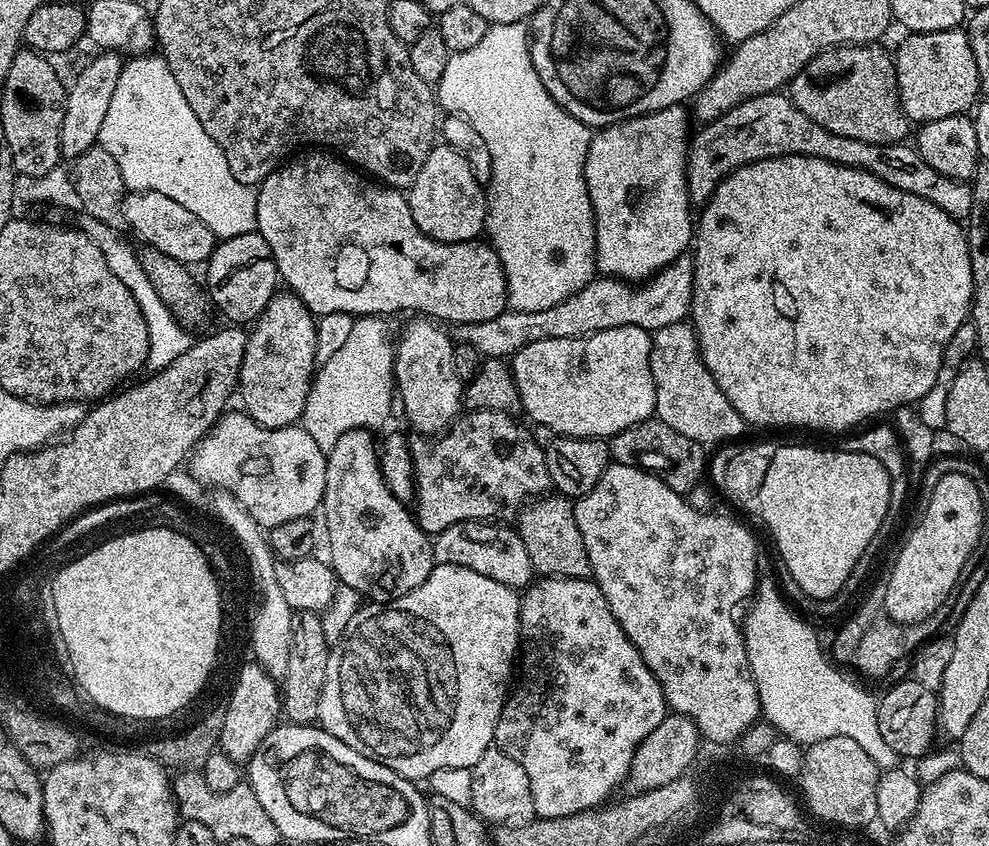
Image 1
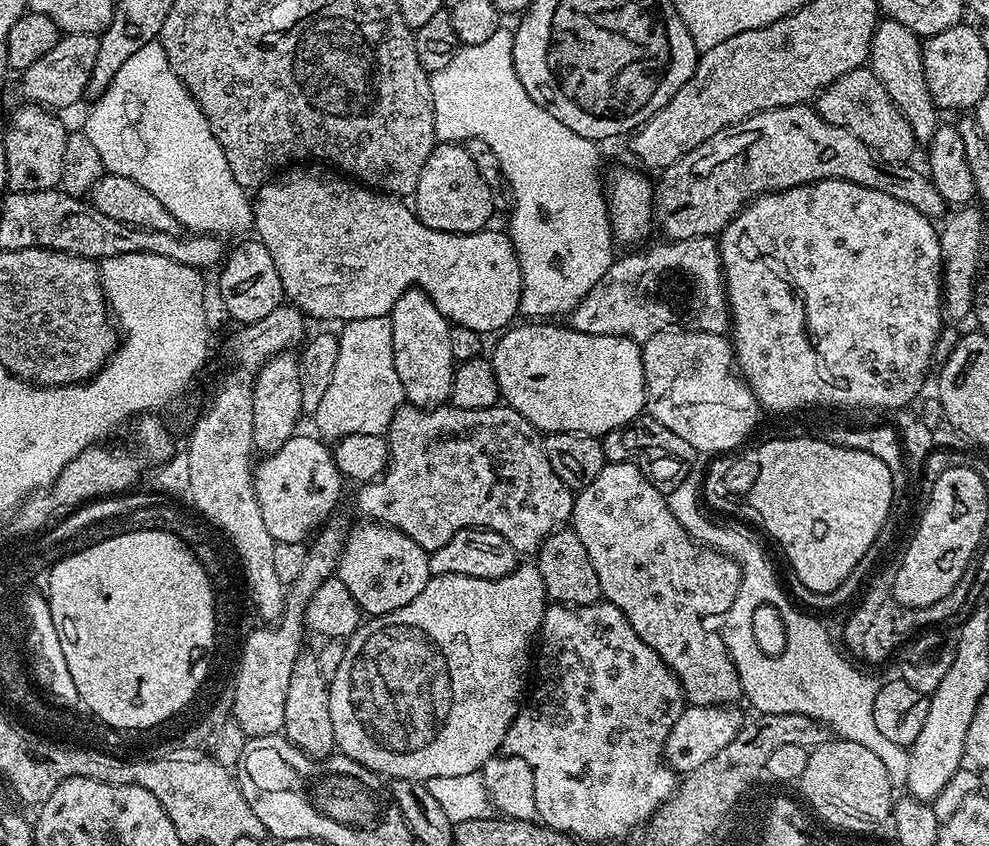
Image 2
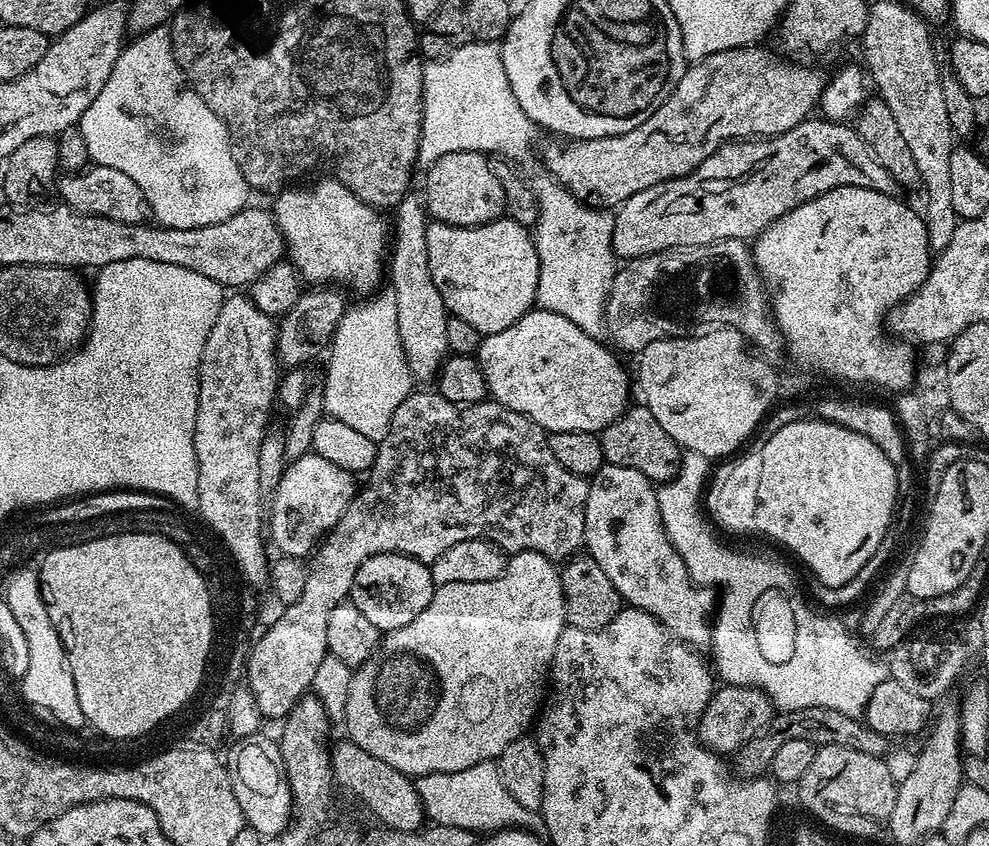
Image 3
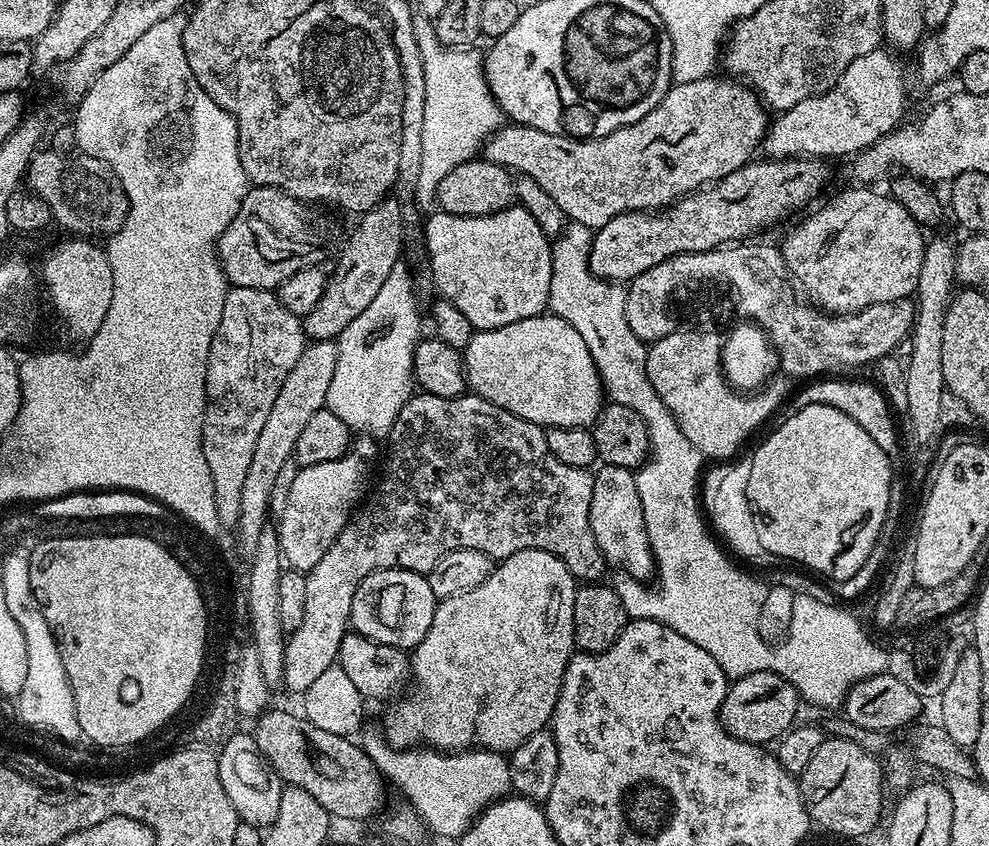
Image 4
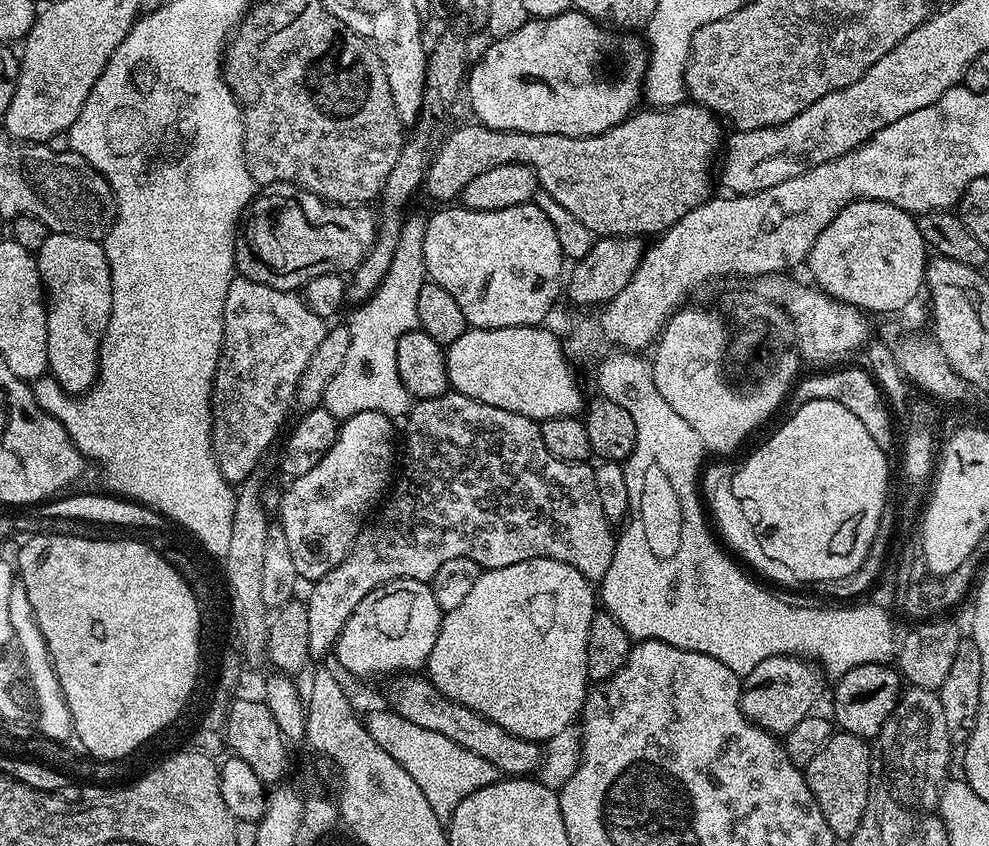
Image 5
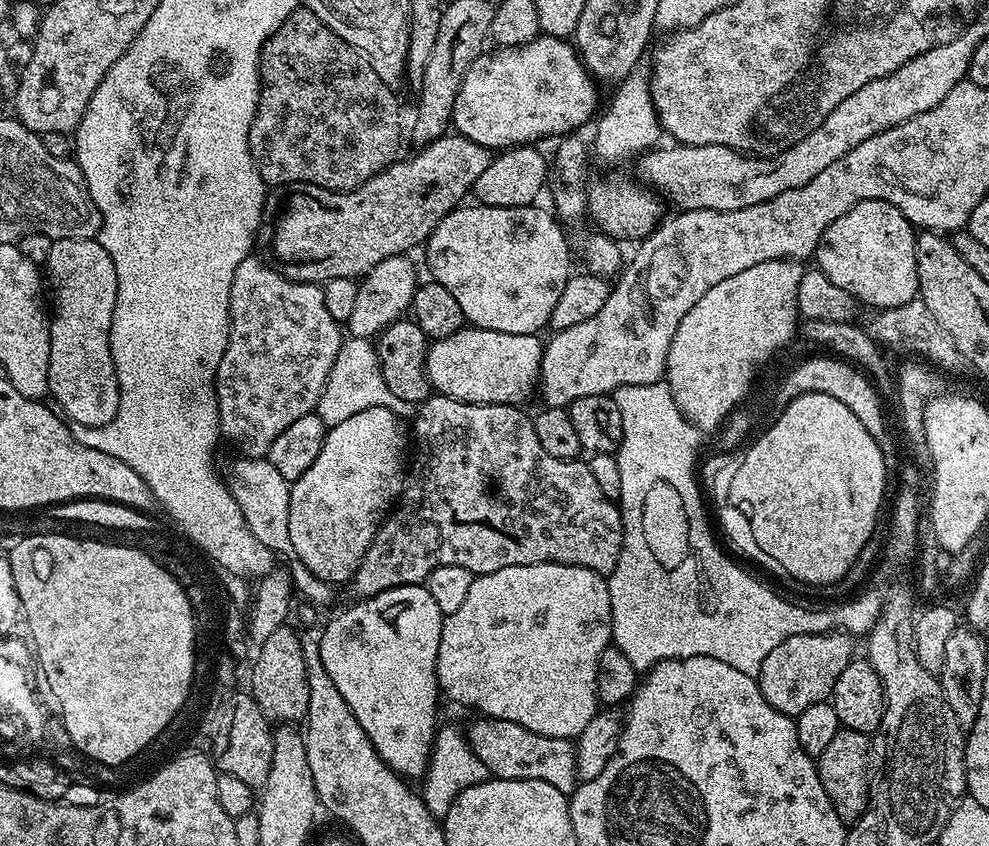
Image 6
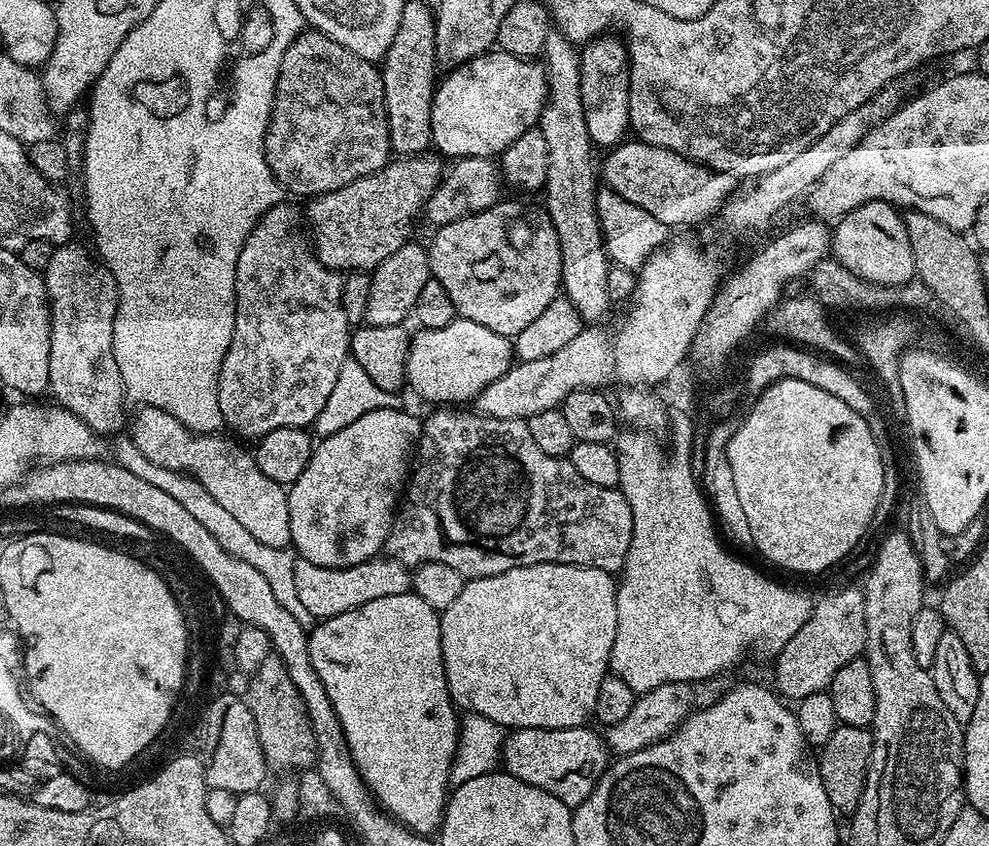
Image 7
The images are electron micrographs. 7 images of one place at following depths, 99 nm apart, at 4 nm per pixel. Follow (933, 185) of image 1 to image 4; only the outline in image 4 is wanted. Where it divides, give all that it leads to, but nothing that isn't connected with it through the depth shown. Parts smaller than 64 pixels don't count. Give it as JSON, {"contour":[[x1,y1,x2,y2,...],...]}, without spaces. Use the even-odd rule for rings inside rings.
{"contour":[[760,158,749,162,743,168,734,170,696,192,691,192,669,204,667,208,650,212,623,212,618,218,610,218,606,226,595,229,590,246,590,270,600,280,609,282,627,282,638,274,666,262,672,256,682,252,705,252,711,248,727,246,733,242,744,242,751,232,760,232,771,224,779,222,783,216,791,214,795,208,804,208,828,184,832,172,828,169,829,161,824,158,789,158,773,160]]}

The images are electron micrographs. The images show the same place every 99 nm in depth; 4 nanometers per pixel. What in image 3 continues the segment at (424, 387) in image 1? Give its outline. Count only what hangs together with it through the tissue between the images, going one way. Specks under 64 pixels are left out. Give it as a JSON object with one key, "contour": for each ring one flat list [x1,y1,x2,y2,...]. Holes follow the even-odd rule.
{"contour":[[409,190,402,198,402,202,394,209,394,239,390,244,390,259,386,264,387,279,392,279,390,290,394,294,394,306,398,306,398,338,402,338,404,357,408,363,408,369,412,371,417,381,431,381,440,370,449,355,446,346,446,322,450,315,447,306,442,302,442,294,438,294,438,286,434,286,434,278,430,278,430,264,426,254,426,230,430,223,424,207,423,195]]}

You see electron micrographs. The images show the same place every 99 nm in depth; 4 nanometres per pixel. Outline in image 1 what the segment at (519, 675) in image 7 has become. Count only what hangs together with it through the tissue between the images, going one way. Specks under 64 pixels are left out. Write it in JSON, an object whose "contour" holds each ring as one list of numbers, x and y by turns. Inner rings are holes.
{"contour":[[436,564,432,573,426,578,426,582,422,582,422,586,391,601,390,606,380,602,365,603,356,611,354,618,350,618,350,626,346,626,346,634,342,634,338,643,331,645,328,653,326,682,322,682,322,698,318,702,319,727,334,734,334,738,346,742,346,746,358,750,358,754,366,754,366,758,374,758,374,762,382,762,382,766,390,766,390,770,402,774,413,782,427,781,428,777,434,774,434,770,473,768,478,758,482,758,486,750,493,747,498,718,510,695,514,669,518,664,518,653,522,648,520,598,521,593,517,589,506,586,502,582,494,582,494,578,486,578,486,574,466,570,466,566]]}

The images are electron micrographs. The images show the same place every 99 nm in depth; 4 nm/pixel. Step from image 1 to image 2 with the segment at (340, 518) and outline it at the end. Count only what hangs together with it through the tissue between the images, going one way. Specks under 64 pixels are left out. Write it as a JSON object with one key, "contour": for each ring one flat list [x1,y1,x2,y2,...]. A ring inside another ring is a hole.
{"contour":[[360,522,353,532,349,531,344,537,344,546,340,549,340,562,338,565,338,578,350,590,354,602,359,606,361,613,369,617,385,616,418,598,430,579,428,571,429,553,425,552,414,538,402,534,396,528,388,524,377,524,375,522]]}

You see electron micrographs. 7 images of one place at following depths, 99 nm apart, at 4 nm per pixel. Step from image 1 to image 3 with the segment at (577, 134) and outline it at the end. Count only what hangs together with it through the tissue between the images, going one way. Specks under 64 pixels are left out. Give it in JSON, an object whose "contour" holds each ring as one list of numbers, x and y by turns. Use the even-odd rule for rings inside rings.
{"contour":[[469,42,446,56,429,59,424,64,424,113,418,157,421,165,433,164,442,158,442,154,451,152,482,152,518,162,516,160,522,159,531,150,536,135,538,129,535,122,526,118,522,106,518,106,518,98,514,98,514,90,510,90,499,43],[543,179,534,184,537,220,532,232,532,241,536,243,538,256,538,290,535,307,545,308,554,314,562,314,562,318,570,318,570,322,574,322,574,326,578,326,586,334,597,338,603,337,606,298,610,294,610,286,618,271,618,257,612,251,614,215,611,211,576,199,555,180]]}

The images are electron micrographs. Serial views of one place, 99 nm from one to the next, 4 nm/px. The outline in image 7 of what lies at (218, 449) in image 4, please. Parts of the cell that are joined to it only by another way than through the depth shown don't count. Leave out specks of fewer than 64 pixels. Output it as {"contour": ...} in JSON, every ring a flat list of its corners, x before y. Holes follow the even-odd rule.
{"contour":[[281,202,276,204,254,226,254,230,246,238,242,246,242,254,238,254,236,263,236,317,234,318,234,330,232,341,222,358,222,366,218,374,218,406,222,410,222,418,225,425,237,437,245,441,259,441,260,437,270,434,270,430,279,428,307,429,315,425,318,414,322,414,322,406,326,406,326,398,334,390,334,382,338,382,338,370,342,370,344,361,350,356,350,325,346,318,346,310,342,310,342,290,344,289,344,276,337,269,328,268,316,257,309,237,300,233,302,228,302,212,292,204]]}

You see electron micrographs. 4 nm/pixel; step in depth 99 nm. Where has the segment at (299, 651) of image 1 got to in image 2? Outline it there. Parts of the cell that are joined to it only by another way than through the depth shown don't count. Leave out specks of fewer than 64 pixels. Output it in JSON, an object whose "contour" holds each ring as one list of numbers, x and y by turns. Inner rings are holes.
{"contour":[[301,651,300,657,294,662,294,670,290,673,282,732,291,744,301,748,307,756,323,758,333,755,336,748,334,722,330,722,330,680,322,674,322,666,318,666,316,652,308,651]]}

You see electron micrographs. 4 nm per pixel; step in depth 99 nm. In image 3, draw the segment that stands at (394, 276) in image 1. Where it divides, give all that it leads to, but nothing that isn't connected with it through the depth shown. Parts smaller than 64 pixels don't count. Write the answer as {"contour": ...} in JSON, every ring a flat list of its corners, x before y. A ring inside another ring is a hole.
{"contour":[[316,178,313,184,301,183,275,193,270,211,284,239,287,259,305,281,312,286,339,286,364,298,381,287,380,276,386,272,386,253,390,248,390,224,377,209,362,202,342,182,331,178],[509,218,482,226,450,226,429,223,426,254,430,278,442,294,449,313,474,326,484,336,514,326,518,318,533,311,538,290,538,256,532,232]]}

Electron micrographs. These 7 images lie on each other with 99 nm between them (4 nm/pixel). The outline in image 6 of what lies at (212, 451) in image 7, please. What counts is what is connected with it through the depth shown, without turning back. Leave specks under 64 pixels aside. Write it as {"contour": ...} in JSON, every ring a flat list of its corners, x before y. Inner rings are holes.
{"contour":[[263,457,236,458,236,461,229,466,228,473,223,473,222,479,234,502,238,502,254,538,279,555,281,553,286,558,293,557,293,544,289,540,291,483]]}

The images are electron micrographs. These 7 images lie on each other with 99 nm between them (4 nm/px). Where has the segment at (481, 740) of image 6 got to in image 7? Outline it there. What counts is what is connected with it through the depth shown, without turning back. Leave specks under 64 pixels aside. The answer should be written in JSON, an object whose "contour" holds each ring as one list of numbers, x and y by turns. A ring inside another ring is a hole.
{"contour":[[592,726,582,728,518,728,505,735,502,768,514,778,518,778,530,786,538,786,538,790,546,790,546,794,554,794,554,798,558,798,566,807,575,810,579,804,590,798,597,782,604,779,604,774,610,767,608,756,610,757,610,749,605,737,601,733,599,736]]}

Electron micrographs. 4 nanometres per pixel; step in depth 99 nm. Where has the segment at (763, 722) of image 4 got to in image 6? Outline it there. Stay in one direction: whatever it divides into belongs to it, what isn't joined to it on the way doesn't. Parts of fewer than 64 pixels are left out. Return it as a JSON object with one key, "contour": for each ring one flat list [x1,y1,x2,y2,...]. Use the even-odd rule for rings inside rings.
{"contour":[[840,630,798,634,794,638,786,638,786,642,778,642,778,646,774,646,770,654,766,654,758,673,762,698,770,706,774,706,774,710,793,718,800,716,802,710,806,710,806,706,828,700,834,690,834,682,838,682,838,674,842,674,842,670,846,670,846,666,854,658,852,644,854,644,853,637]]}

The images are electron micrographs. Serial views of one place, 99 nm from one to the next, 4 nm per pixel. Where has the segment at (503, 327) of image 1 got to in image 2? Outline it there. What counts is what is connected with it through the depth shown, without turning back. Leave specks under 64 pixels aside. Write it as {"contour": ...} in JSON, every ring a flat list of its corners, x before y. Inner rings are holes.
{"contour":[[710,236,663,243,633,251,636,252,633,256,624,256,621,260,620,257,613,259,610,270,606,270,606,274,594,282,594,290,590,290,590,294,586,294,586,298,582,298,582,302,578,302,570,314,571,328,582,334,625,336,637,342,649,340,654,338,654,334,669,330,727,333,730,328,730,309,724,287,724,268,720,264,719,243]]}

